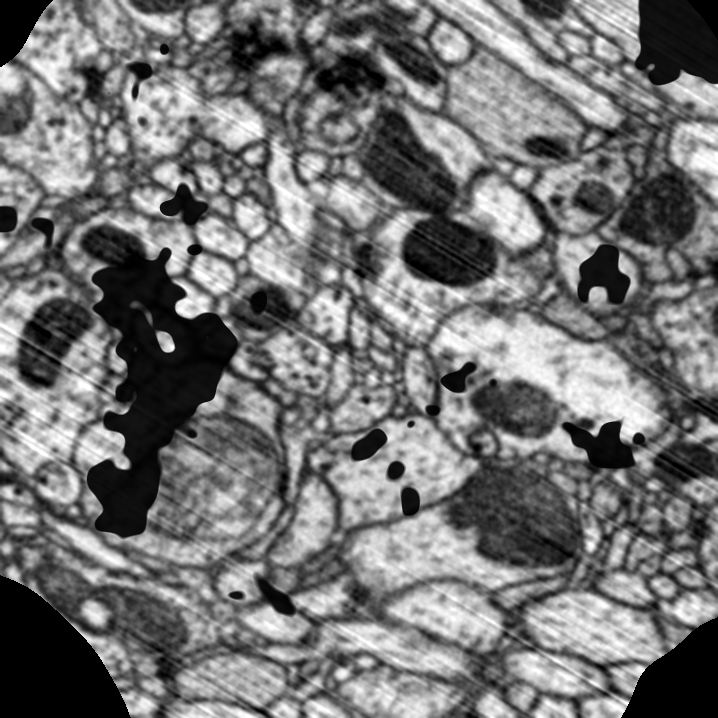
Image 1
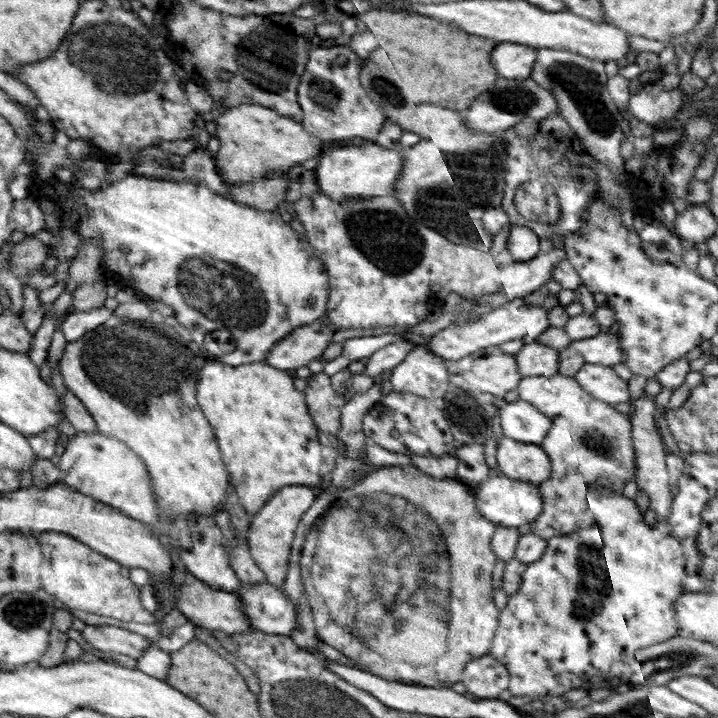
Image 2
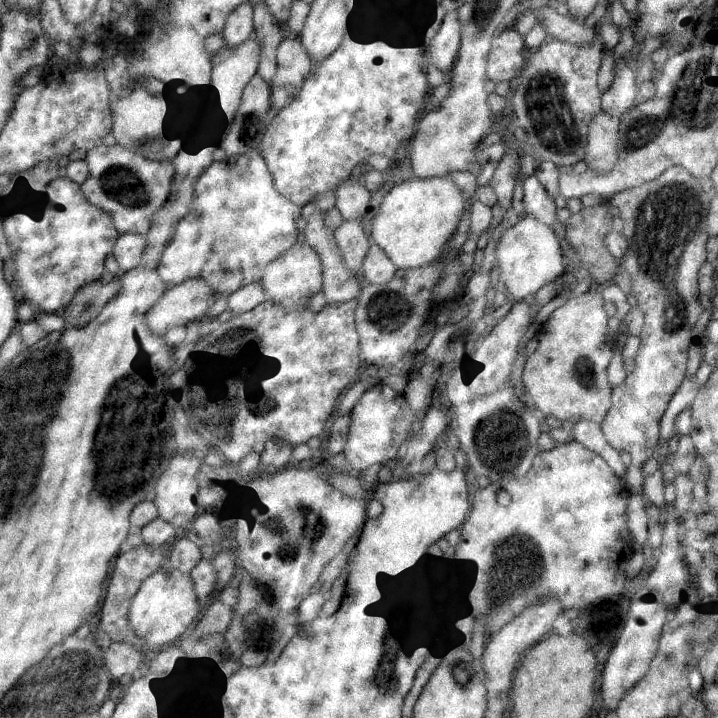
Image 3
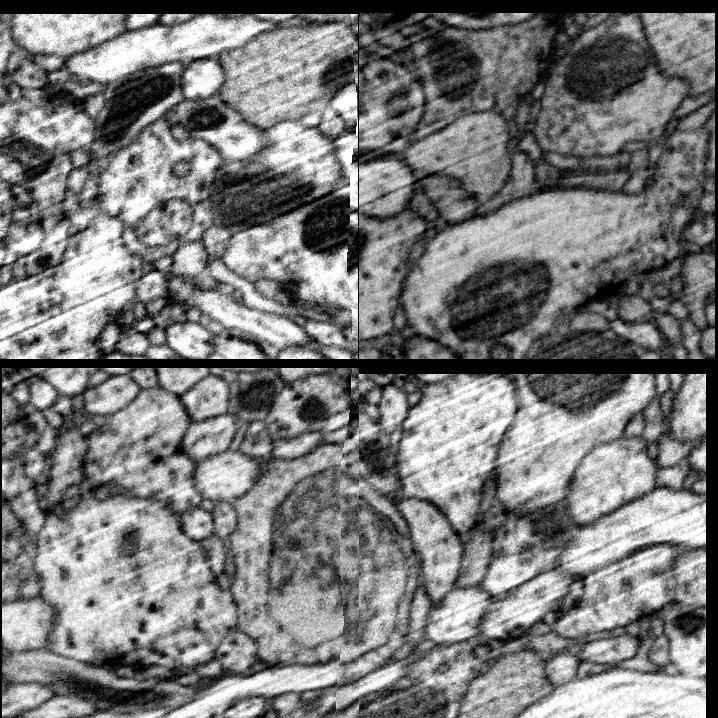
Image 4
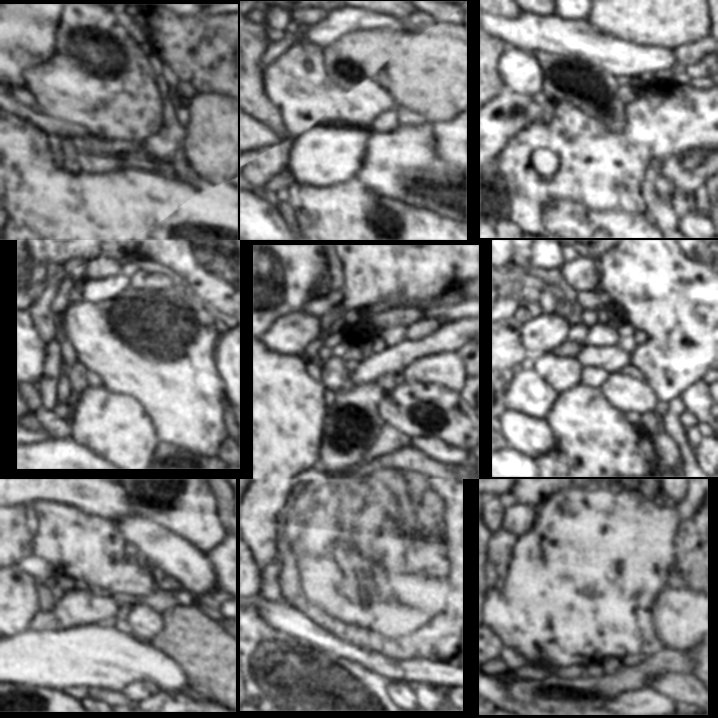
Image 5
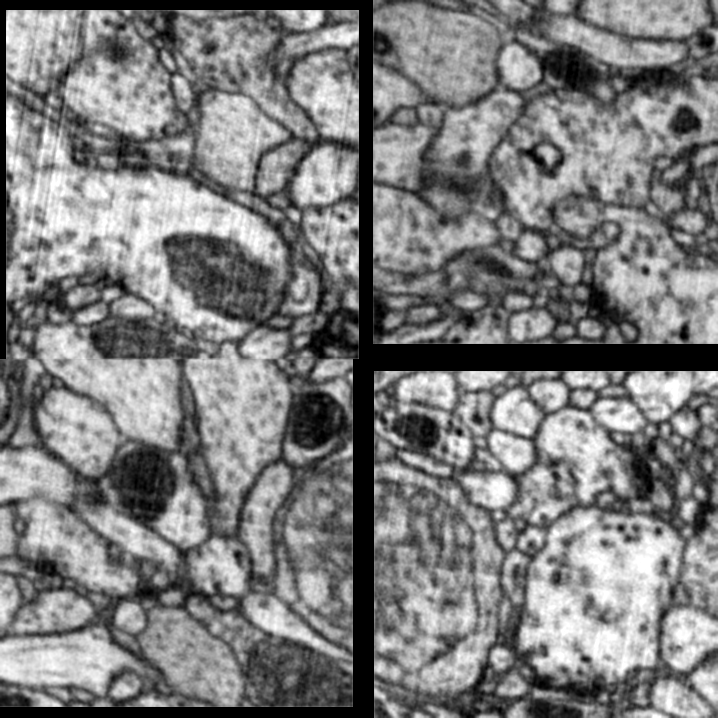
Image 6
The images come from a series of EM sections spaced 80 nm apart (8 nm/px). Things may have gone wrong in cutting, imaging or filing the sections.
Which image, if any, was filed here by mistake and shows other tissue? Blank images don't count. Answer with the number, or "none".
3

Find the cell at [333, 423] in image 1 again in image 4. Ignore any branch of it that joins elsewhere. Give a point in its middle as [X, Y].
[394, 401]

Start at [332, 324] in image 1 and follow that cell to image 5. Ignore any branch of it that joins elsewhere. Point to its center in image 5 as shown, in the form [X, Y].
[448, 369]

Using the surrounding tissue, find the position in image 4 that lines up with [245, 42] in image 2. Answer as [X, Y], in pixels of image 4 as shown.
[475, 52]

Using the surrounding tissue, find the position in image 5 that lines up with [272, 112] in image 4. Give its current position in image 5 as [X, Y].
[442, 107]

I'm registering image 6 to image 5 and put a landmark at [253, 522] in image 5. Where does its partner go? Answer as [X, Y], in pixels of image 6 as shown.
[253, 525]

